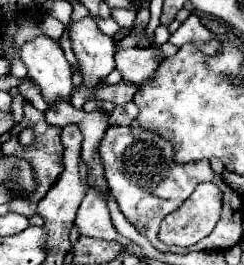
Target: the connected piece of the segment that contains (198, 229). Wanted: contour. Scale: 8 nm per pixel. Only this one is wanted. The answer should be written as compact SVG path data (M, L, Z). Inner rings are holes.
M200 183L182 203L182 209L170 213L162 225L158 239L164 245L190 247L208 237L222 213L222 193L214 183Z

